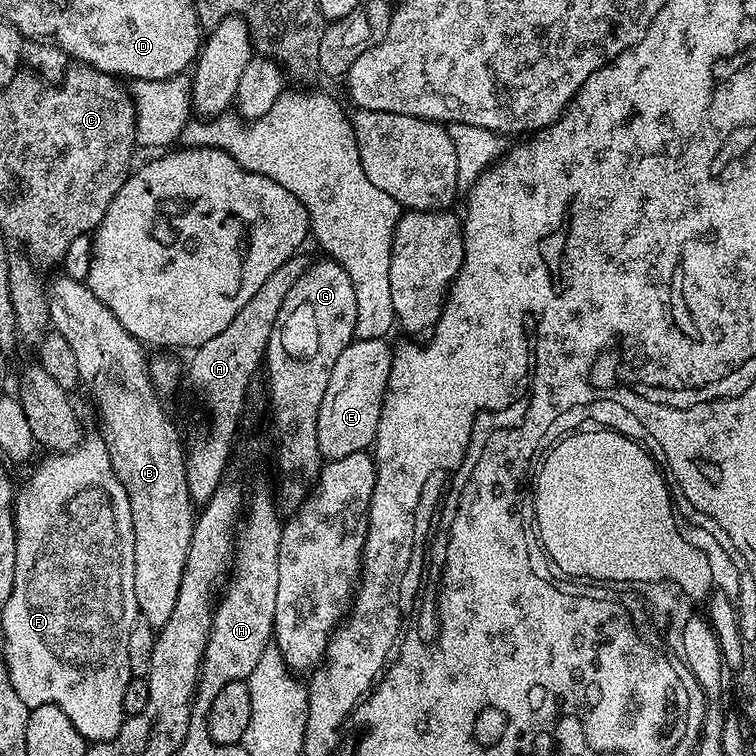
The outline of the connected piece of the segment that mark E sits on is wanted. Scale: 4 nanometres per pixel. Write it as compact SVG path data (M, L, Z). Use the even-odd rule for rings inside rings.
M353 339L352 343L346 346L346 350L342 350L342 354L338 354L338 362L334 362L334 366L328 373L326 394L322 398L318 410L318 434L316 437L318 438L318 450L325 461L346 458L346 454L362 452L373 447L392 365L393 349L388 348L388 343L387 339Z

